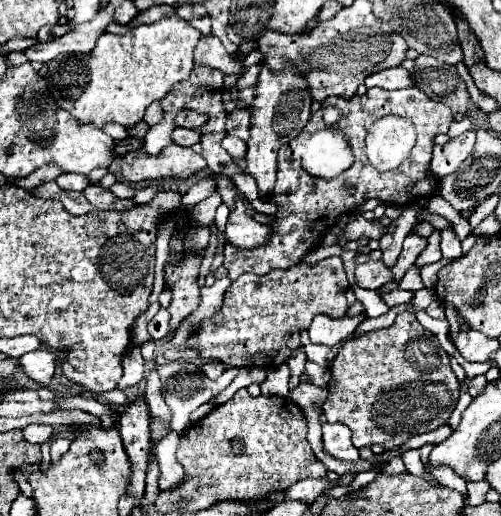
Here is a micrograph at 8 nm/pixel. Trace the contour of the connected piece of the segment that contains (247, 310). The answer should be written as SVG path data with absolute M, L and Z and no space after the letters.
M326 258L318 264L298 264L288 270L274 270L266 276L258 274L242 274L236 282L232 282L226 290L224 306L218 314L212 318L206 318L200 328L196 338L186 346L192 350L198 350L200 358L204 360L220 360L222 364L230 368L252 368L252 366L262 366L262 368L278 368L288 362L290 354L300 348L300 332L308 330L312 324L312 318L318 314L324 314L328 318L342 318L348 310L348 302L344 292L348 290L348 280L344 272L344 264L340 258Z

